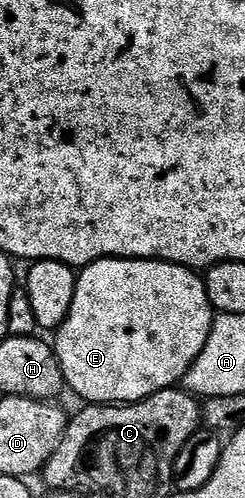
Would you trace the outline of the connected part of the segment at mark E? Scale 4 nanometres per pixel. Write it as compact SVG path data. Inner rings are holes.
M106 257L103 261L93 261L92 264L85 266L77 274L78 282L76 283L76 291L74 292L74 298L72 299L72 305L66 315L66 320L58 326L56 332L53 334L54 341L52 340L52 348L56 356L58 356L58 362L62 368L62 380L67 390L71 389L78 397L83 397L83 402L93 403L95 405L129 405L135 401L143 401L148 399L152 395L156 395L161 389L173 389L185 378L186 372L189 371L192 363L198 358L200 351L204 349L204 343L208 335L210 334L210 328L214 325L214 319L216 316L216 310L213 305L210 304L208 295L206 294L206 284L203 278L199 276L193 269L186 269L183 265L173 265L167 261L139 261L137 259L131 259L128 257Z

